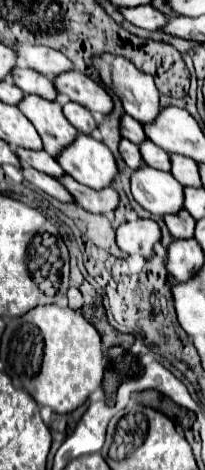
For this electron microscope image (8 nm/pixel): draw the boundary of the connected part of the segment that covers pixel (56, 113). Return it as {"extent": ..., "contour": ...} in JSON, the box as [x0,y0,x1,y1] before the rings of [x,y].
{"extent":[17,94,77,158],"contour":[[[25,94],[17,108],[31,120],[43,140],[43,150],[53,158],[61,152],[61,148],[69,146],[75,140],[77,130],[63,116],[61,104],[57,100],[45,100],[41,96]]]}

